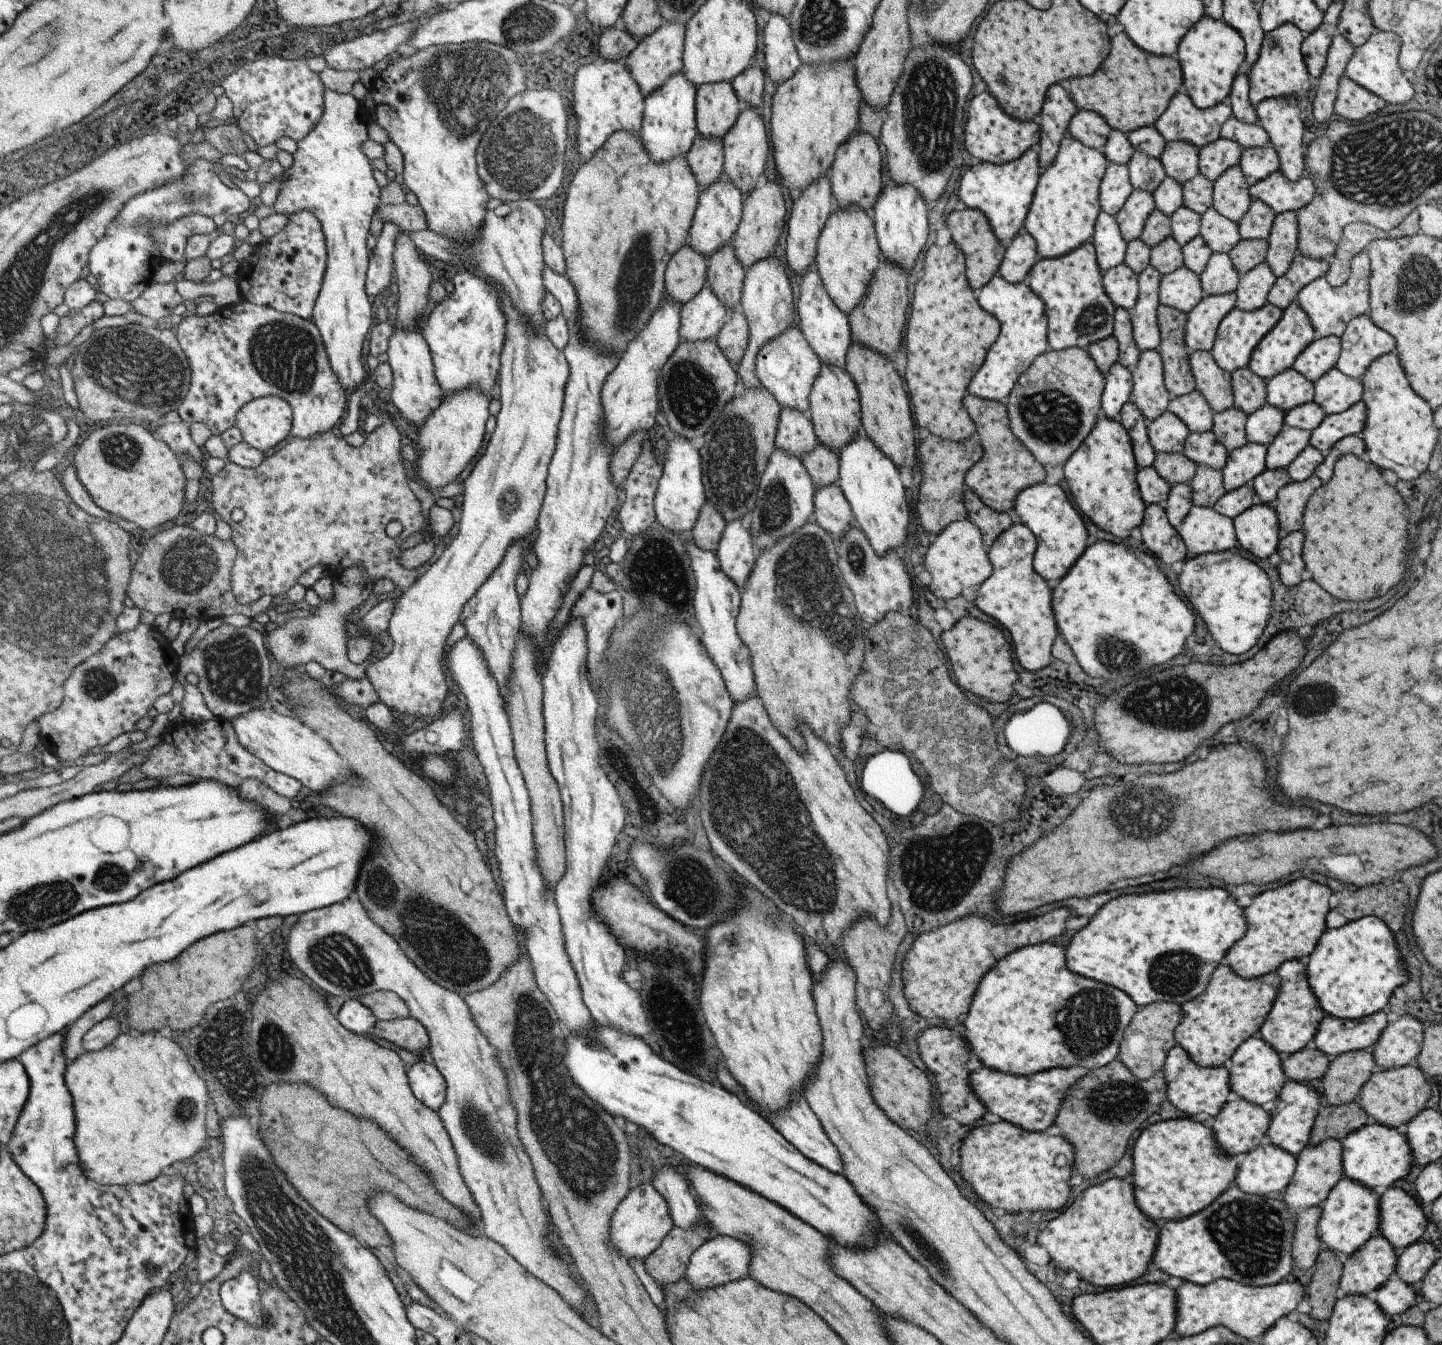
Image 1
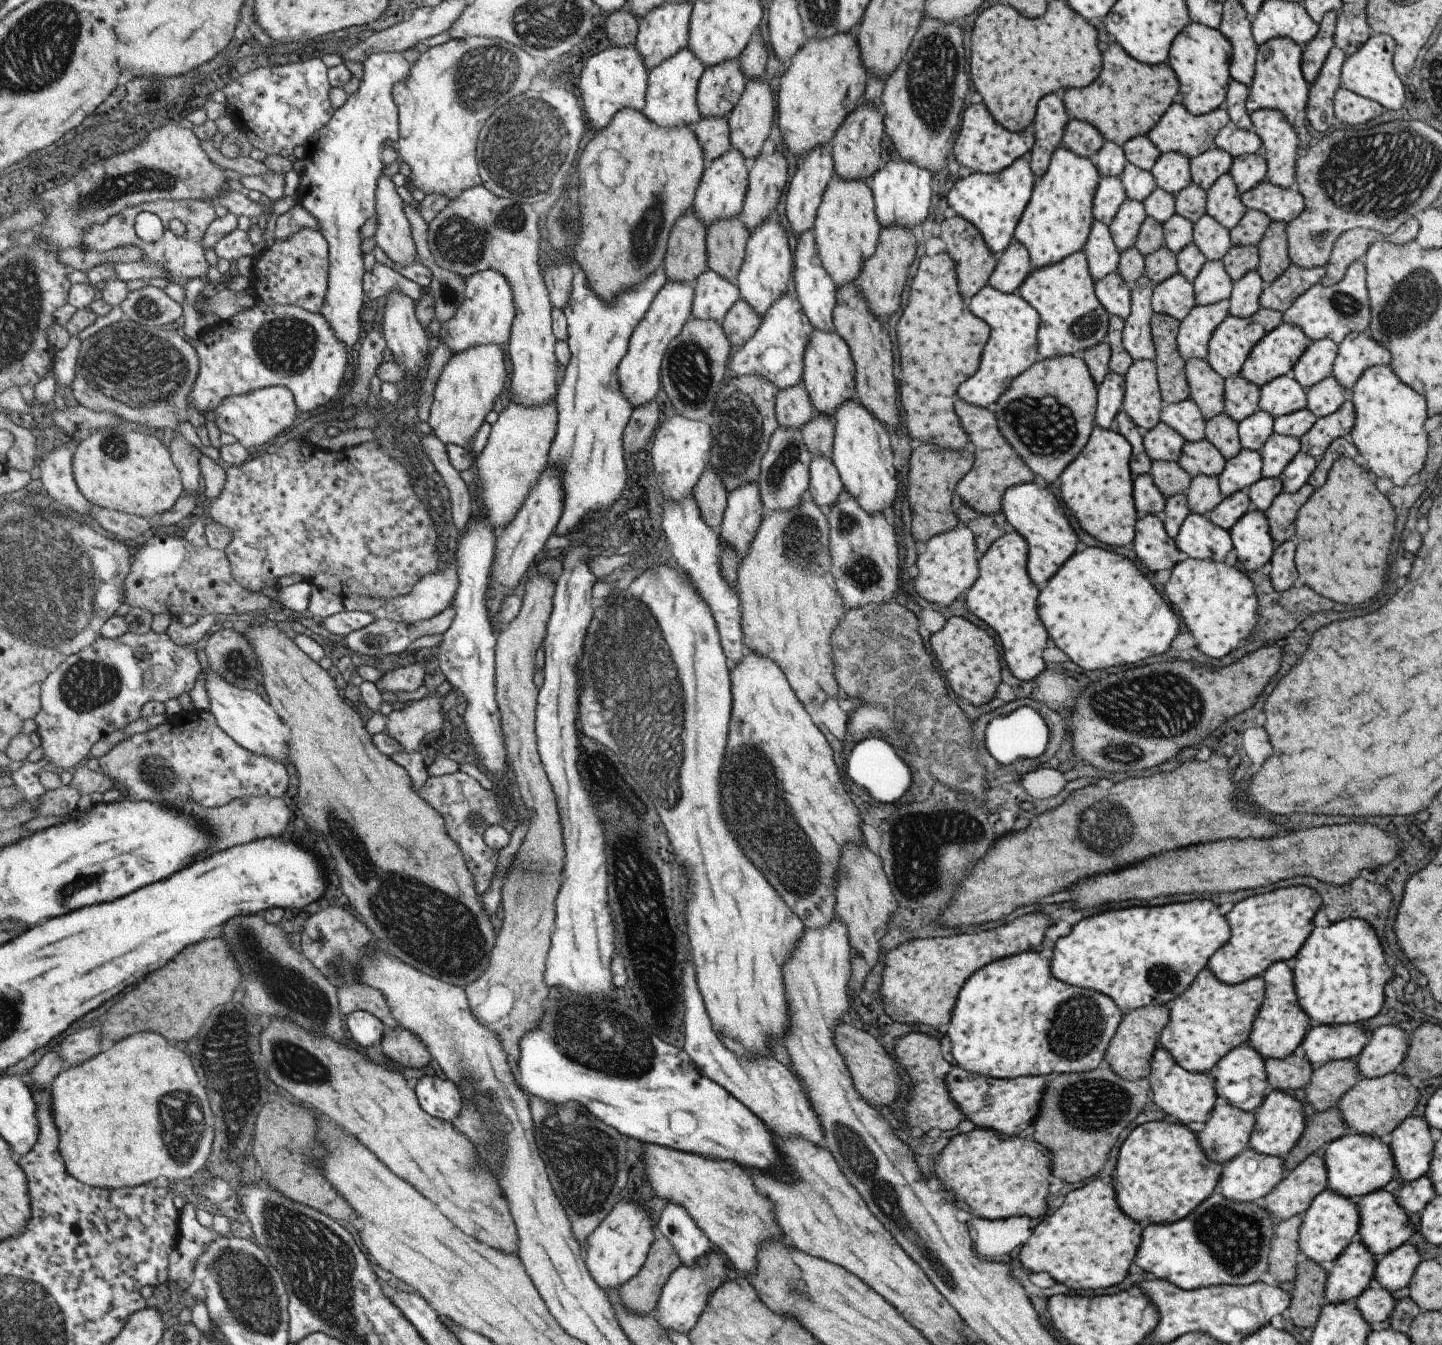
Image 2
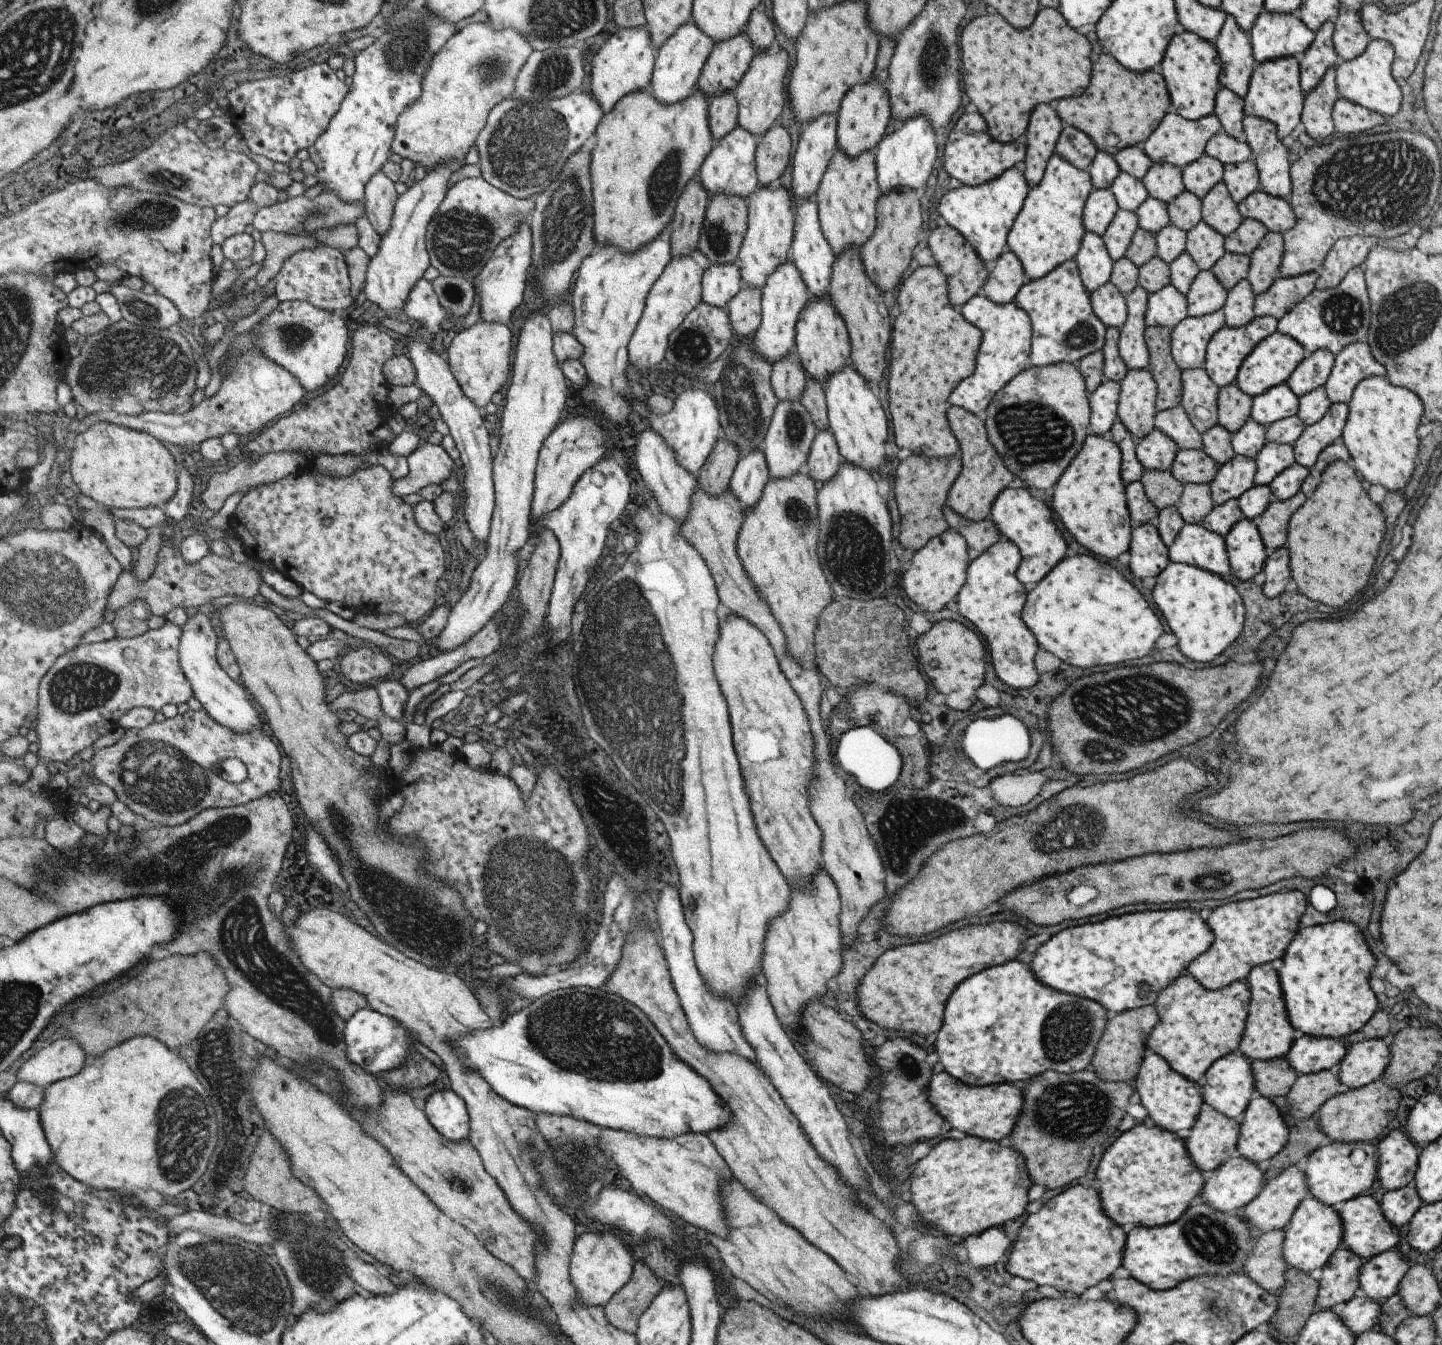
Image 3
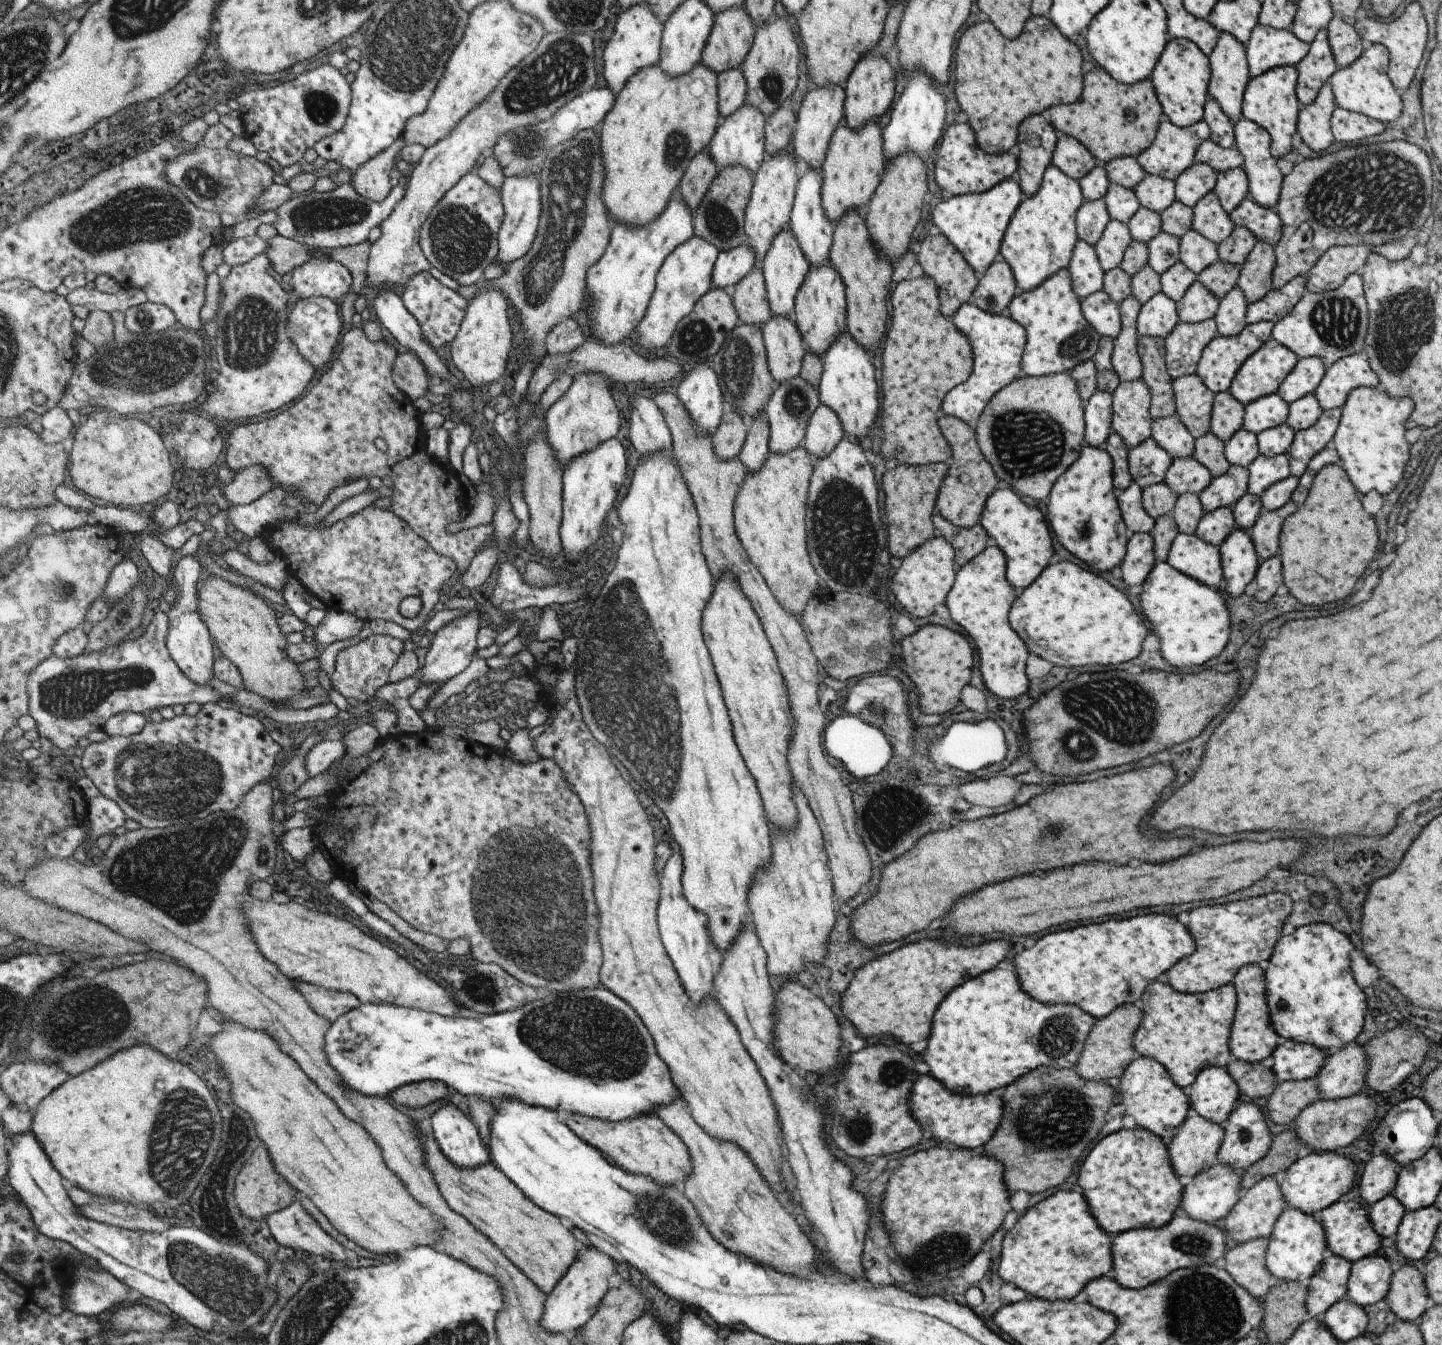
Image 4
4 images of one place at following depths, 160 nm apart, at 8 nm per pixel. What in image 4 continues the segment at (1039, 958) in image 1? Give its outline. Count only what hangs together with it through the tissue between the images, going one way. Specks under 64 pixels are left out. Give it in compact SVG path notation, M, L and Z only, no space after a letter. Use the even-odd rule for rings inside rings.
M995 968L964 981L939 1002L931 1020L927 1045L920 1056L927 1065L927 1075L951 1093L961 1096L996 1093L1038 1067L1072 1069L1095 1021L1071 1004L1045 1005L1031 999L1019 988L1013 970Z

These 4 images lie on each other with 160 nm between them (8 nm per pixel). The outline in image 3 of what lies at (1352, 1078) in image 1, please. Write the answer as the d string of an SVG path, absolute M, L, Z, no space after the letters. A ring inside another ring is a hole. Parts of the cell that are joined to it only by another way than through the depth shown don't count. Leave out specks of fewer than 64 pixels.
M1334 1068L1297 1075L1286 1094L1289 1113L1298 1119L1311 1117L1327 1099L1341 1091Z

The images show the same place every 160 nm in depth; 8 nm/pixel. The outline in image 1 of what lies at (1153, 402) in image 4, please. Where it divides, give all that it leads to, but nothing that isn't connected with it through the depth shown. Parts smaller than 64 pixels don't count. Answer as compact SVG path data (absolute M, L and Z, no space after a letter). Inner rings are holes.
M1165 305L1156 308L1160 332L1157 352L1162 360L1164 385L1171 397L1184 395L1195 388L1188 361L1189 352L1184 343L1186 320L1186 314L1176 308Z

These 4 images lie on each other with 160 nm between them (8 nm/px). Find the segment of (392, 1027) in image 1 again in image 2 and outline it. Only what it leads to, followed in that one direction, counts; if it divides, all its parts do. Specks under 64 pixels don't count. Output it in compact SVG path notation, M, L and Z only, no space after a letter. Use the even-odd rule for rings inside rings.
M401 1024L396 1029L386 1029L385 1038L379 1048L394 1064L411 1068L427 1066L434 1059L421 1037Z

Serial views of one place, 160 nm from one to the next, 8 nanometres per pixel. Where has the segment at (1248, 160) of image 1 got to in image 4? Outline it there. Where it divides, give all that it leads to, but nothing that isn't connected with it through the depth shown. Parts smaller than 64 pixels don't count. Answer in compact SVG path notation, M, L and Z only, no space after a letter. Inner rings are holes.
M1235 167L1216 173L1213 191L1221 208L1229 214L1248 194L1245 171L1241 167Z

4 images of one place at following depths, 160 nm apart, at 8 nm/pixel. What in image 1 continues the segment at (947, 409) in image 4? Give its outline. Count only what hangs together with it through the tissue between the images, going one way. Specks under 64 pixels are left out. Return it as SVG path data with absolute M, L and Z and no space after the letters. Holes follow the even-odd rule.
M995 274L976 292L979 306L989 314L995 315L999 321L1000 331L995 342L989 347L984 361L981 363L979 372L973 376L973 380L967 385L967 393L979 398L1003 401L1011 392L1018 375L1027 370L1027 367L1035 360L1036 356L1049 350L1047 334L1046 310L1041 299L1026 285L1025 281L1020 283L1008 283L999 274Z

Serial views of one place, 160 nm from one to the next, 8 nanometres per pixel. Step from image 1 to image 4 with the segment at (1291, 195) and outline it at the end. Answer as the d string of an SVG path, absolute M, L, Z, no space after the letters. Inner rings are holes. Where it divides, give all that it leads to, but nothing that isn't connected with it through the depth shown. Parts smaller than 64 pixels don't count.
M1246 196L1228 214L1234 225L1245 227L1257 241L1274 245L1281 234L1281 221L1274 209L1265 208Z

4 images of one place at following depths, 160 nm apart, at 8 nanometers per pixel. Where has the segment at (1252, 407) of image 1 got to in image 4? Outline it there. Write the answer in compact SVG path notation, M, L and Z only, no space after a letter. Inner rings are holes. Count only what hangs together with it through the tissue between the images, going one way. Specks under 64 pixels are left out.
M1229 392L1214 393L1209 432L1227 442L1242 426L1243 405Z

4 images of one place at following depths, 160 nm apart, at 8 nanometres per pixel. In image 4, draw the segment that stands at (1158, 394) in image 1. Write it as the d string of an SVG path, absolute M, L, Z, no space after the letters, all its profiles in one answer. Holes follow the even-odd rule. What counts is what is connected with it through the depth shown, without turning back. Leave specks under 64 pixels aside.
M1139 378L1119 383L1111 394L1111 432L1120 436L1127 449L1147 440L1152 418L1148 411L1150 392L1144 380Z

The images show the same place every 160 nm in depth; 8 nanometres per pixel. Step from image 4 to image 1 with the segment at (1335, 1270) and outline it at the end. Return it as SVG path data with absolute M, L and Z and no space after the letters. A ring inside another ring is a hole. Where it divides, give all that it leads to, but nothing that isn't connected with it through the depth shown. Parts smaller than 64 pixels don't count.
M1375 1234L1342 1260L1339 1294L1366 1295L1394 1273L1397 1256L1391 1243Z

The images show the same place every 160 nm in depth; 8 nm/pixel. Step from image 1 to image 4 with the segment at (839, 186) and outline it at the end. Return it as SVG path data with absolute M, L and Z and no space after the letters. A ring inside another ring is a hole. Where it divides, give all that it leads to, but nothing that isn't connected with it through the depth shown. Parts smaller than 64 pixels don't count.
M875 52L868 53L856 62L843 84L845 98L842 108L842 123L846 128L858 131L868 122L877 122L879 117L889 110L889 106L895 98L894 77L892 64Z

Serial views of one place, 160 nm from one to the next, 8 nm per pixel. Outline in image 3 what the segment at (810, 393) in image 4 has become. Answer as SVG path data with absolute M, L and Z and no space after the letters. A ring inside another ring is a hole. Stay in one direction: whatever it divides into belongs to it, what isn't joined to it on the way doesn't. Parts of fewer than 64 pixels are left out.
M778 401L765 431L761 452L768 470L769 479L786 479L797 473L805 462L810 444L815 438L817 428L813 426L809 413L797 401Z

